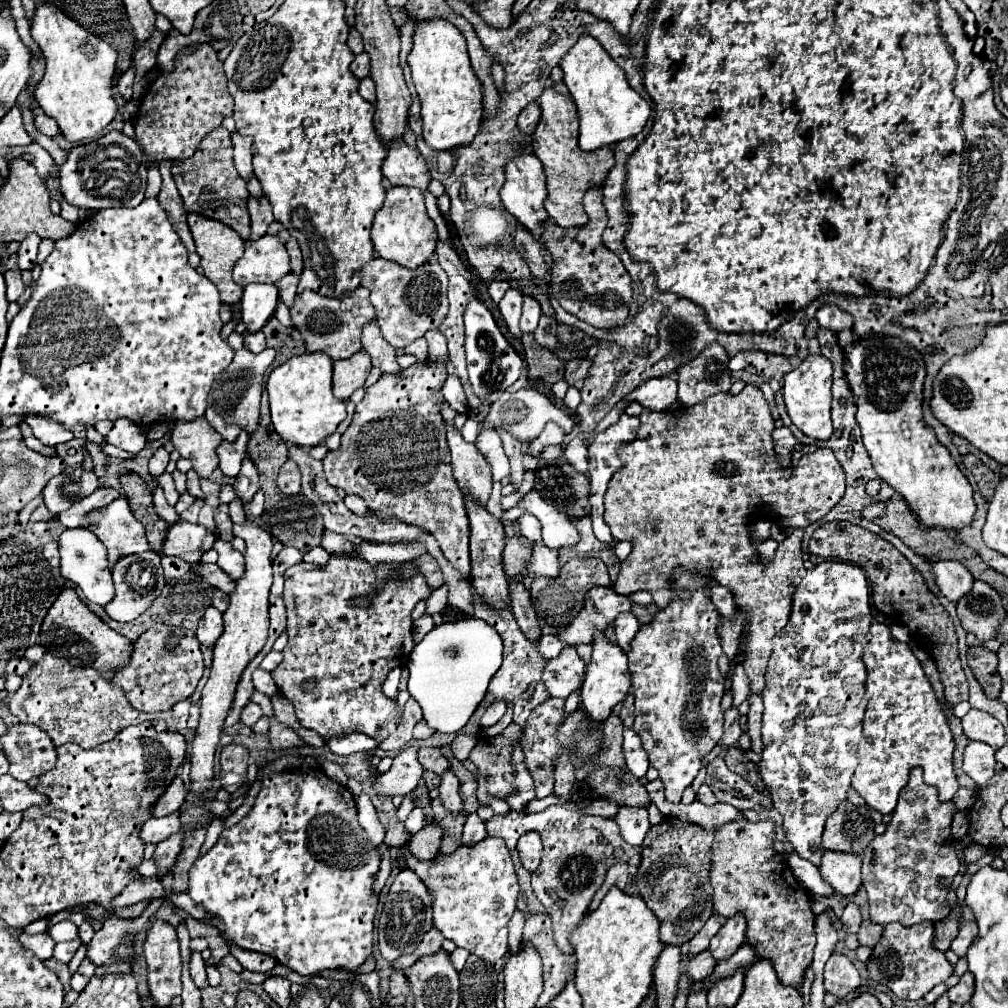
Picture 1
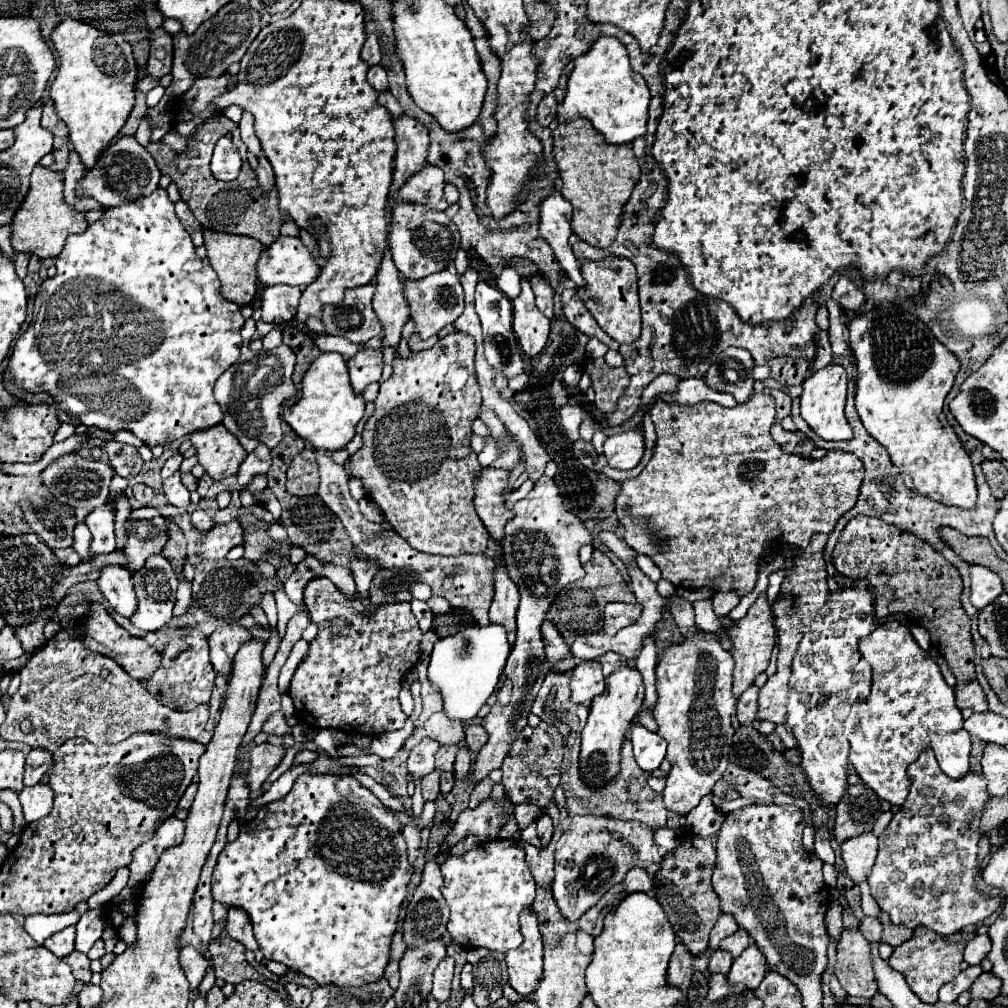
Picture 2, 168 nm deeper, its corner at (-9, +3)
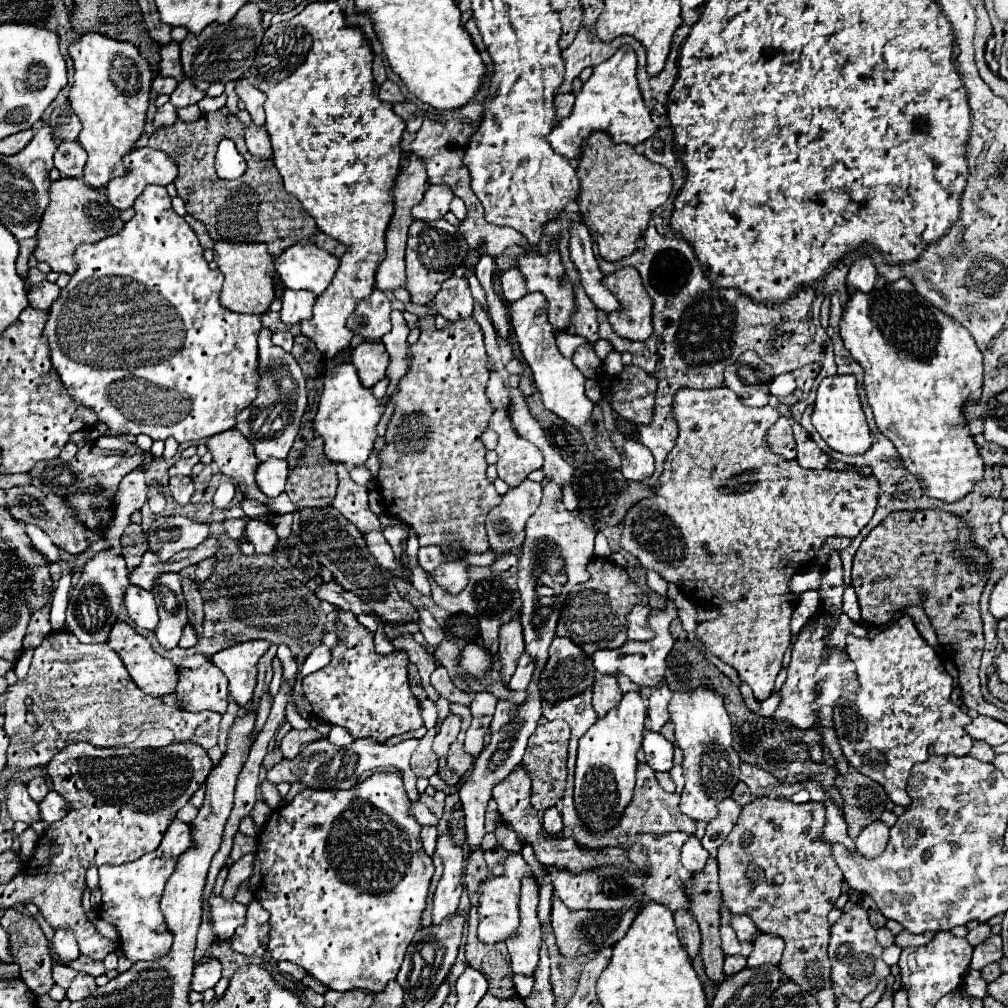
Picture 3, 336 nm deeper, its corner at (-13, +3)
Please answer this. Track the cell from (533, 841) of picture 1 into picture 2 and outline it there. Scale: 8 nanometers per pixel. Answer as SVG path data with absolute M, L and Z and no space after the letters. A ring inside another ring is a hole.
M546 812L538 818L536 828L538 828L538 838L540 838L540 842L542 842L542 848L544 848L544 846L548 846L548 844L550 844L550 838L552 838L554 828L552 828L552 820L550 820L550 816L548 816Z

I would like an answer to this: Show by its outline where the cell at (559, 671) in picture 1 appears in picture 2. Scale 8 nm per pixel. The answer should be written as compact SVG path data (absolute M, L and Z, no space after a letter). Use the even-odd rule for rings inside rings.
M582 660L570 670L570 692L578 704L590 704L604 690L604 674L598 660Z

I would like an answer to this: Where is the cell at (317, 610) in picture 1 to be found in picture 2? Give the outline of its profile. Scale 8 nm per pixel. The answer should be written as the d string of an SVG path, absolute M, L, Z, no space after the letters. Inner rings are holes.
M328 578L310 580L310 584L304 588L304 604L308 608L310 620L318 626L318 636L310 642L306 658L298 664L288 694L296 706L294 716L308 726L334 728L348 734L368 736L398 730L404 726L406 714L398 702L400 680L420 658L422 630L418 628L418 622L410 610L410 602L394 602L382 606L370 604L370 608L366 608L362 602L364 598L360 592L356 592L354 598L348 598Z

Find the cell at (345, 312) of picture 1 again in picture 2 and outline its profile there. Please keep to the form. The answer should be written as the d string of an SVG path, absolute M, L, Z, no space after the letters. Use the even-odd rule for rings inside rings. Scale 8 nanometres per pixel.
M364 284L362 288L348 290L352 298L346 298L342 304L322 308L322 324L328 334L346 338L364 346L370 338L380 334L380 322L372 310L372 296L376 284Z

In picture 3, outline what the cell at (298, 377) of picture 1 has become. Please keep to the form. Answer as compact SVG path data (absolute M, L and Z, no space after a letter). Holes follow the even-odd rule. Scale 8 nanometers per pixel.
M338 364L324 378L324 392L320 398L320 408L314 418L314 430L324 438L324 452L332 462L342 462L350 466L364 466L374 450L374 440L378 438L376 426L384 414L384 404L366 390L352 364Z

